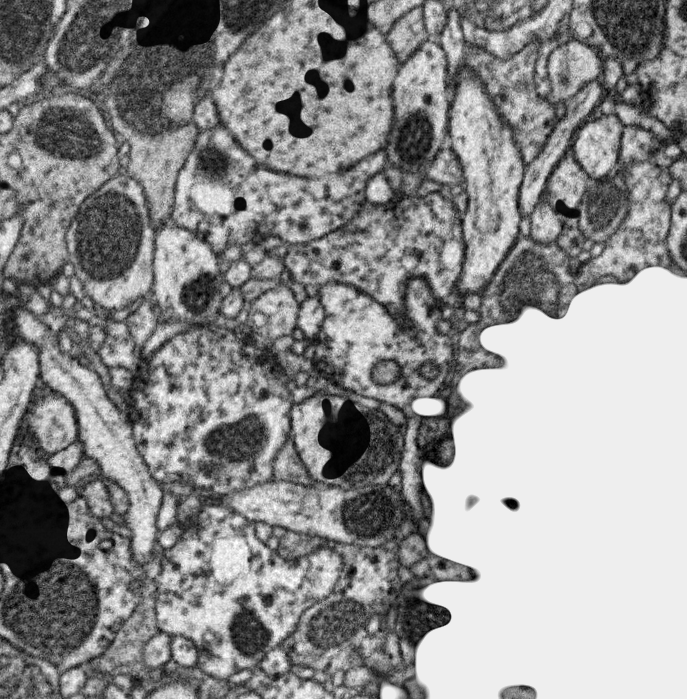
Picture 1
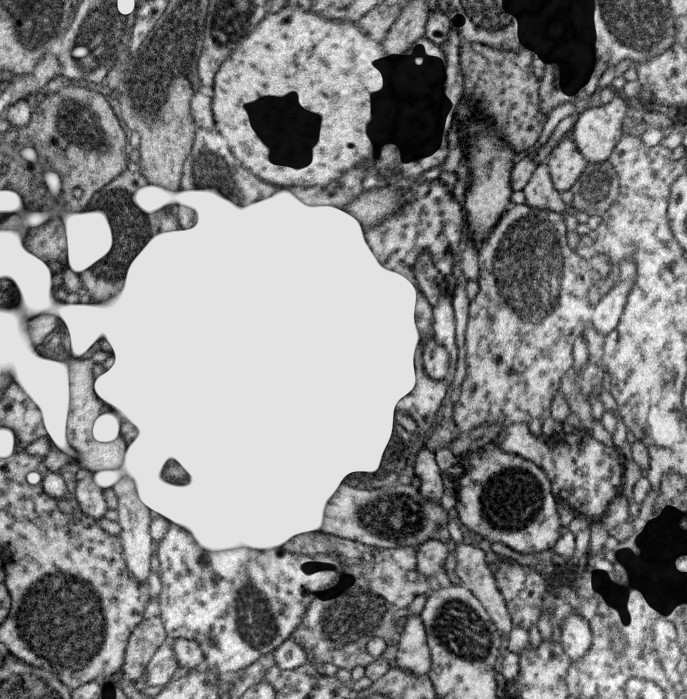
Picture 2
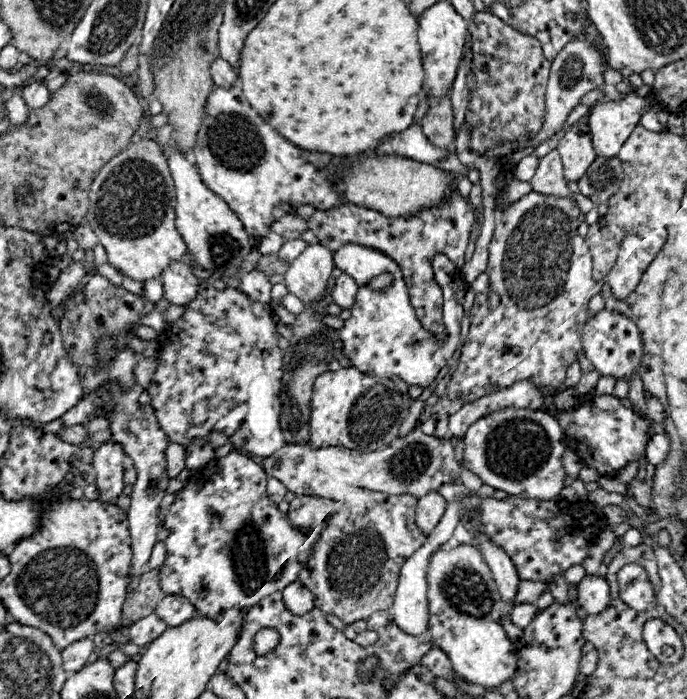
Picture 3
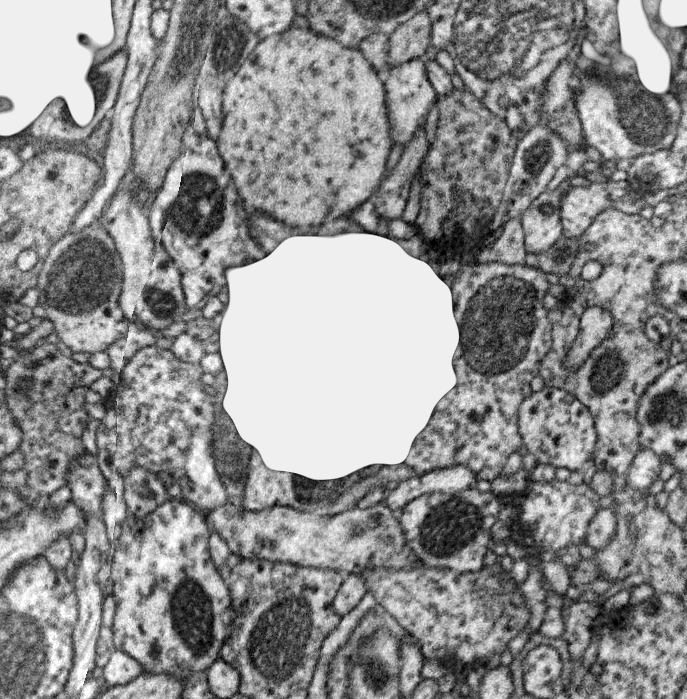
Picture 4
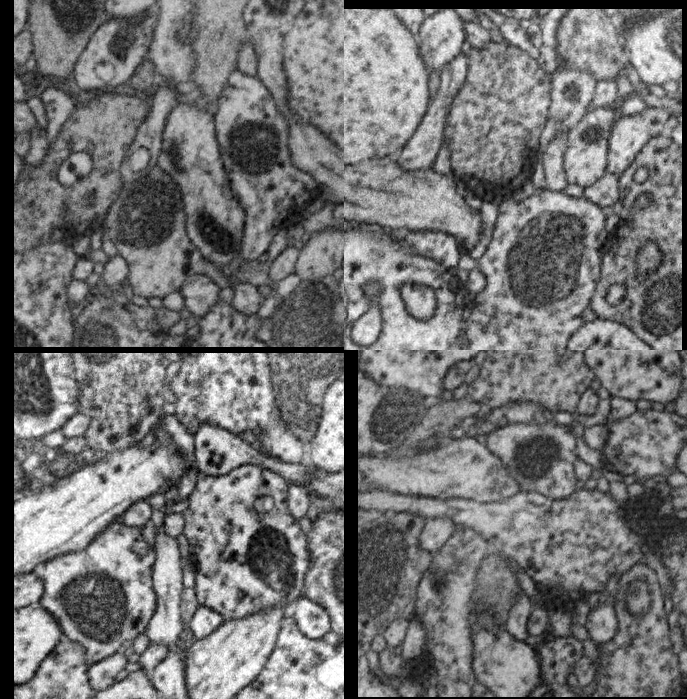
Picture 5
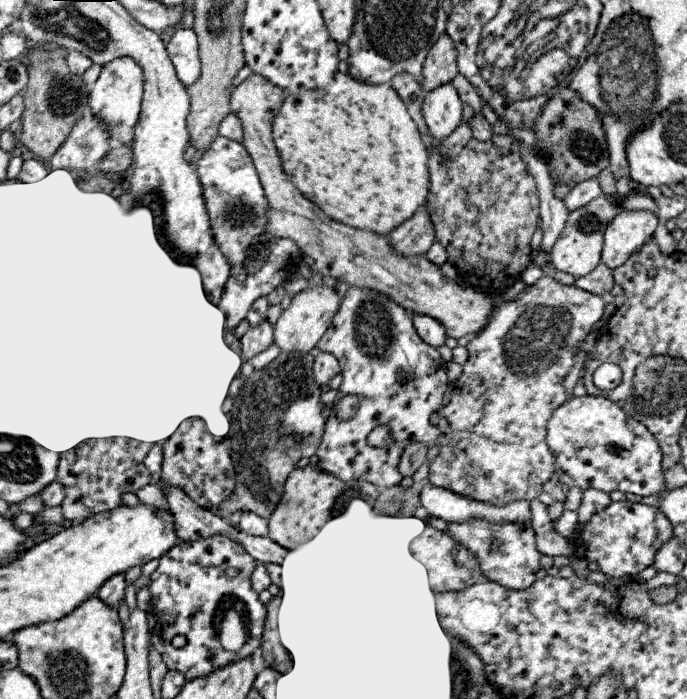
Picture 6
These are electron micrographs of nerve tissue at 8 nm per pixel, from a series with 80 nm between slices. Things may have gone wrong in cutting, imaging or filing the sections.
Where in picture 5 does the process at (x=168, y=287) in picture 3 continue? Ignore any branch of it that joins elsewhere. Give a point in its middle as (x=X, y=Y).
(x=200, y=294)

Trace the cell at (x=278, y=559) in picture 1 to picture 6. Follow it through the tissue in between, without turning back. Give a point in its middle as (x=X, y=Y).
(x=188, y=589)

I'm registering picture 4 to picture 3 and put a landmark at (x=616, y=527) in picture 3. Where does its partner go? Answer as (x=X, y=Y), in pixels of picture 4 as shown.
(x=533, y=608)

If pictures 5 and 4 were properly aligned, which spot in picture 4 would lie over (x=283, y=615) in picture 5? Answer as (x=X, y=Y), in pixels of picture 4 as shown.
(x=196, y=671)

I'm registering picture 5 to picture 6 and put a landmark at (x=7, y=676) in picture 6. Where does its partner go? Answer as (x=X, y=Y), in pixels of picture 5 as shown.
(x=35, y=612)

